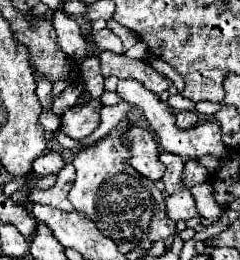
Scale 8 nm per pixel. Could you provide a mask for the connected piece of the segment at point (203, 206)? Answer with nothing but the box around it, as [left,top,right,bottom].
[192,182,222,220]

